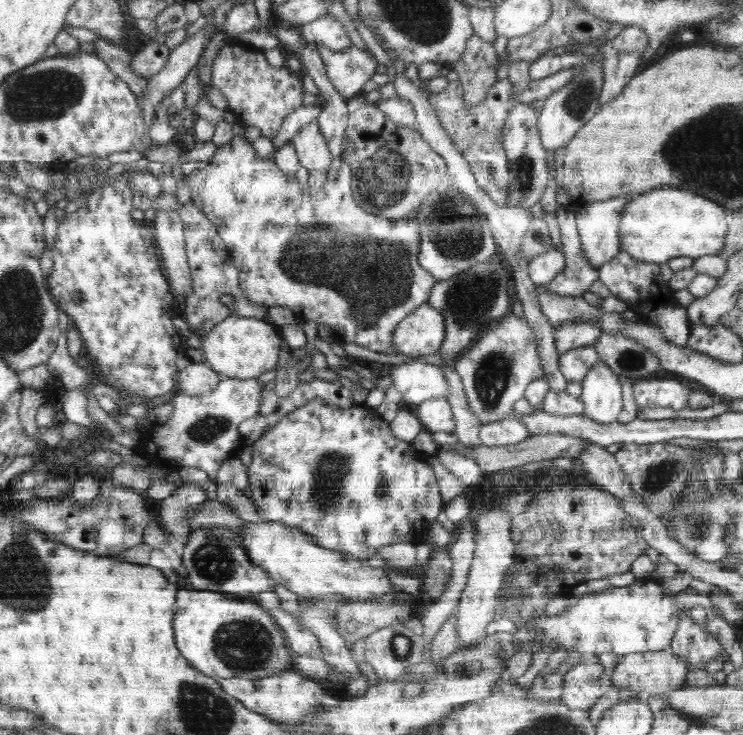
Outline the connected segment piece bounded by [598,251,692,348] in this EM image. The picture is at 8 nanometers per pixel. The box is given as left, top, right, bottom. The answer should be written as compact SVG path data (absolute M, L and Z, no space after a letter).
M620 251L610 262L599 266L598 272L599 279L609 288L610 294L624 302L632 312L636 312L639 320L659 326L664 338L674 346L687 346L692 324L688 320L687 309L678 304L674 290L662 279L660 263L638 261L626 251Z

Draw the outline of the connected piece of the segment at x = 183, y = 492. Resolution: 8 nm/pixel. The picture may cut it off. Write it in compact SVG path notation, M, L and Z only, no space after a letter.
M184 483L176 487L172 495L160 500L160 520L157 522L166 535L173 534L187 539L190 533L187 518L193 515L193 508L208 500L206 491L201 487Z

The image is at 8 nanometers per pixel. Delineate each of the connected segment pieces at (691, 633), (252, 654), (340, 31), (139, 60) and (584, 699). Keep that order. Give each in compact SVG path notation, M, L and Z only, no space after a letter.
M680 614L680 622L672 638L670 651L683 658L692 668L703 668L716 655L723 652L713 633L702 630L687 614Z
M179 589L172 620L180 654L202 674L216 678L258 680L292 666L286 636L274 617L254 600L211 590Z
M324 15L314 22L299 26L304 42L321 44L330 50L346 50L352 46L348 30L336 17Z
M151 41L143 50L133 54L131 67L135 74L149 80L169 62L169 54L165 42Z
M585 658L564 674L560 700L572 710L589 710L612 685L611 673L599 663L599 658Z

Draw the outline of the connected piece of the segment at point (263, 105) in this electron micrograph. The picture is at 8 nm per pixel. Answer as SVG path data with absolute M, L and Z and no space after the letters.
M237 41L226 42L212 64L212 86L219 88L228 101L227 109L244 126L256 126L261 136L274 140L284 118L302 106L303 81L287 67L272 68L264 52L242 48Z

